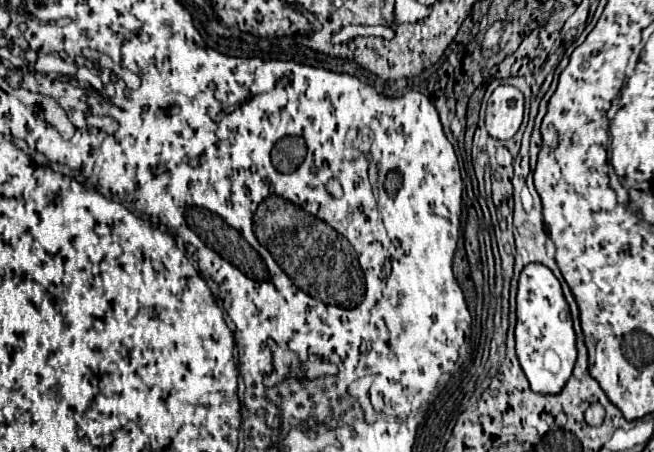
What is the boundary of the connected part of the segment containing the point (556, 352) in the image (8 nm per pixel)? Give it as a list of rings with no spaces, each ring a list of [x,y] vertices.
[[[541,263],[523,267],[517,291],[517,325],[515,325],[517,357],[529,385],[535,393],[559,393],[571,377],[577,349],[569,305],[563,297],[561,283],[553,271]]]

